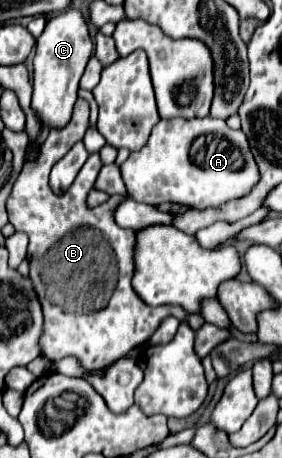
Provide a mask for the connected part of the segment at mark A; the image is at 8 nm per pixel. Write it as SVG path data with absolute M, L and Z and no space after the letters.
M161 119L145 147L133 151L121 165L129 197L149 205L181 203L191 209L219 207L231 199L245 197L259 181L259 167L249 151L245 133L229 129L223 119Z

